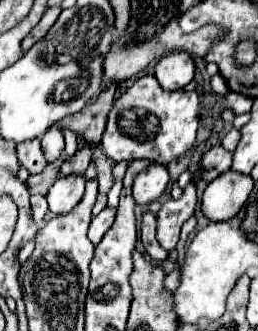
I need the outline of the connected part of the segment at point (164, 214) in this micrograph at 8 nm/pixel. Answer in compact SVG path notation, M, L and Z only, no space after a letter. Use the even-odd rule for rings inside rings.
M190 183L180 199L166 201L158 211L156 239L166 251L172 251L176 247L180 239L180 227L194 213L194 207L196 207L196 187Z

